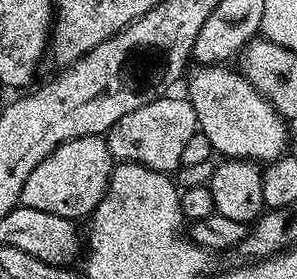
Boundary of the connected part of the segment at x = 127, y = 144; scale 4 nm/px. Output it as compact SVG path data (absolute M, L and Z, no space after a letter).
M184 96L156 97L151 103L123 115L108 131L107 140L111 155L118 162L134 161L160 173L172 174L181 168L183 151L191 136L199 132L195 107Z

